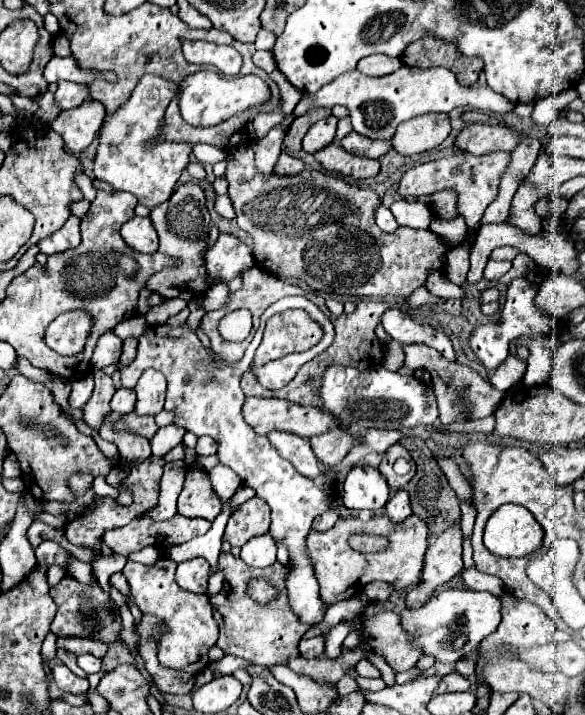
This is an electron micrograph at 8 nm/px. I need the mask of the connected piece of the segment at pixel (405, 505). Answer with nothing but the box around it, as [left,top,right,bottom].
[386,488,412,522]

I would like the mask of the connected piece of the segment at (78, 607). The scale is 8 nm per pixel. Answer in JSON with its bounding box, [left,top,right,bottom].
[50,576,120,644]

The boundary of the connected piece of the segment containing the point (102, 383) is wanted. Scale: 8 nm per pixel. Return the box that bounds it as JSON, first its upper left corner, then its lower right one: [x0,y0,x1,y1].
[83,374,116,431]

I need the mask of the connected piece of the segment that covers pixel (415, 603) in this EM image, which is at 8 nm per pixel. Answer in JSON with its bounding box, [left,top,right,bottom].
[406,522,462,608]

